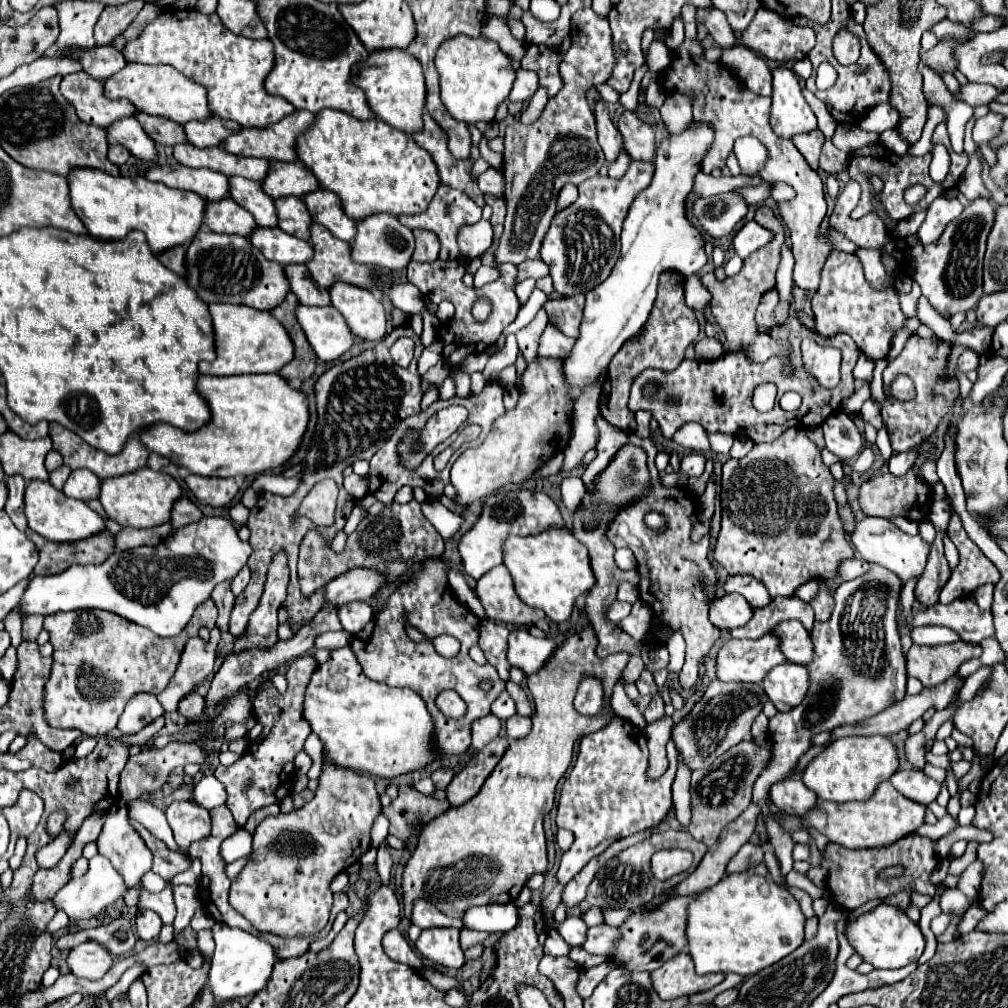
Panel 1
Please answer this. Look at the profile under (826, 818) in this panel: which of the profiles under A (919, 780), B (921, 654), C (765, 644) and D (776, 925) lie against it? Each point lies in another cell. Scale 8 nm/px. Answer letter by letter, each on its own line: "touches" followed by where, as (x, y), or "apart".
A: touches (905, 795)
B: apart
C: apart
D: apart

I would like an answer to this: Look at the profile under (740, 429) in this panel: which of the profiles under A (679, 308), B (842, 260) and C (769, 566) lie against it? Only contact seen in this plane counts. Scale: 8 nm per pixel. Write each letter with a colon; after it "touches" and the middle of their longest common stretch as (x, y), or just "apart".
A: touches (640, 374)
B: touches (830, 336)
C: touches (780, 435)

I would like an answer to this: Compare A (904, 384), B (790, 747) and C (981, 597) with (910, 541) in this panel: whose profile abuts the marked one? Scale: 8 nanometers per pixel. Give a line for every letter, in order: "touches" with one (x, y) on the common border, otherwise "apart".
A: apart
B: touches (890, 571)
C: apart

